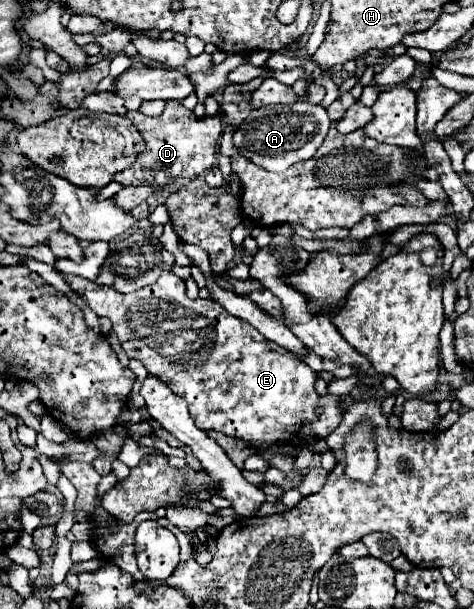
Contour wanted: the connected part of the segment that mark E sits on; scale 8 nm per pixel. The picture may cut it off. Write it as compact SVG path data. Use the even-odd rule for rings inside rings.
M163 271L153 285L141 287L127 295L117 293L109 287L101 287L77 275L65 275L63 279L67 281L69 289L77 293L99 317L107 317L113 323L113 331L117 333L125 353L131 359L143 361L151 375L157 375L173 389L173 393L181 395L187 401L189 413L199 429L221 431L247 443L285 441L301 445L313 437L325 439L341 423L341 399L335 395L317 395L315 375L307 363L297 357L273 351L267 339L261 337L259 331L255 331L255 327L227 313L213 299L189 299L185 295L185 281L175 273ZM317 405L323 405L325 409L321 415L315 415Z

